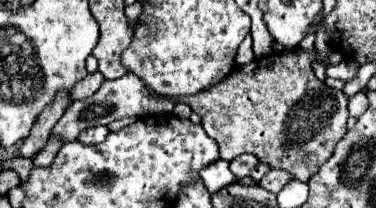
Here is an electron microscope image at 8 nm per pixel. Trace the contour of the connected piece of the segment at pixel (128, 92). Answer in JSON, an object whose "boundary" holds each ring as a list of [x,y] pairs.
{"boundary":[[[126,73],[124,77],[120,79],[114,79],[114,81],[104,81],[102,87],[88,99],[80,99],[80,101],[74,101],[66,113],[60,117],[60,121],[52,127],[52,137],[60,137],[64,143],[66,141],[76,141],[78,135],[84,131],[84,129],[90,129],[90,127],[96,127],[96,125],[108,125],[110,121],[114,119],[120,119],[120,117],[126,117],[126,115],[138,115],[138,117],[150,117],[150,115],[164,115],[164,113],[172,113],[174,109],[174,103],[166,97],[154,97],[148,87],[144,85],[142,79],[138,79],[136,75],[132,73]]]}

